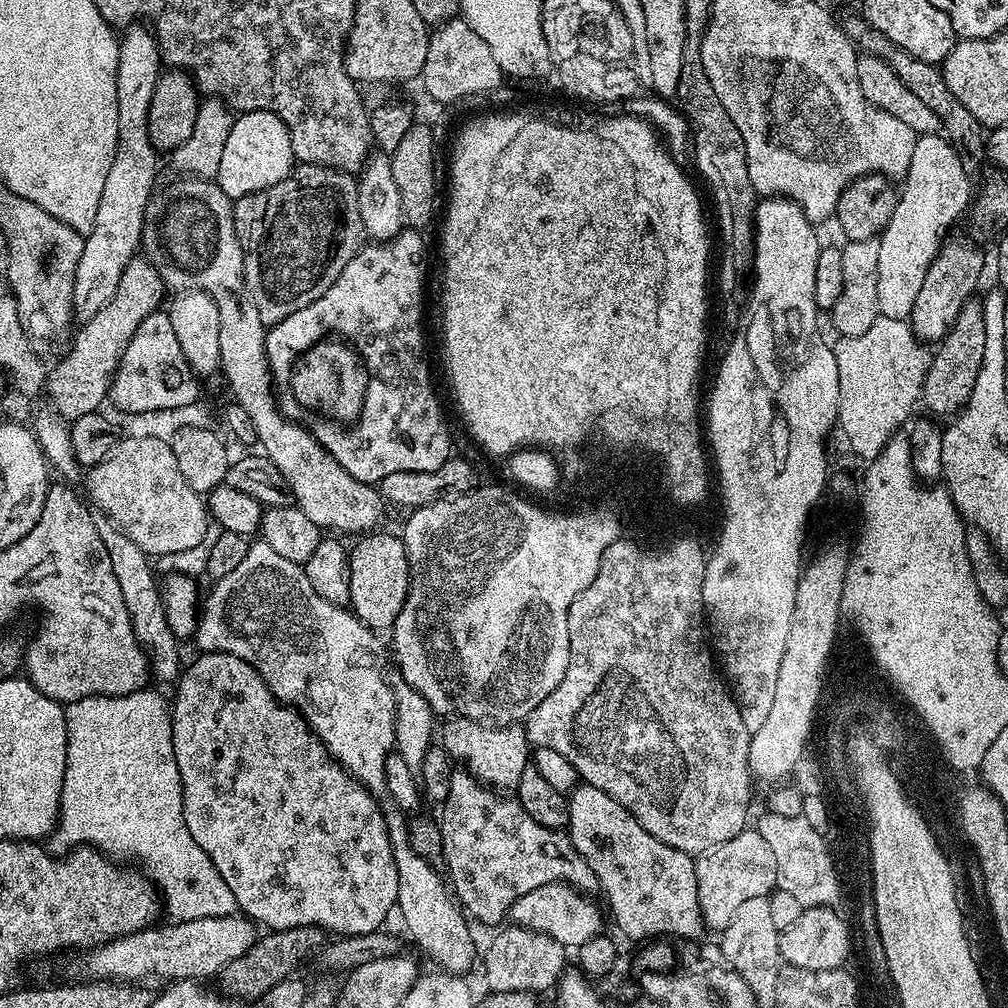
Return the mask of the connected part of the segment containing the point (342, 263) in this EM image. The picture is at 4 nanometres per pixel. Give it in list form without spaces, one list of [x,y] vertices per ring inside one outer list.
[[[300,162],[293,167],[291,174],[284,178],[282,182],[278,182],[266,190],[258,190],[254,194],[246,194],[234,201],[232,206],[234,226],[244,249],[244,291],[248,299],[254,302],[254,306],[260,315],[260,320],[265,326],[282,322],[286,318],[290,318],[290,314],[294,314],[298,310],[310,306],[318,298],[322,298],[322,294],[326,294],[326,290],[330,290],[330,286],[336,284],[338,274],[342,274],[342,270],[346,270],[349,262],[359,254],[366,237],[364,235],[364,227],[362,226],[362,214],[358,214],[357,183],[358,180],[355,175],[339,172],[337,168],[323,168],[321,164]]]

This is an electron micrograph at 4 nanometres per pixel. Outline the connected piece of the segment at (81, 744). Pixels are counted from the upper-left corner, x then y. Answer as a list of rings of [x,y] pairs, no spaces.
[[[141,690],[141,691],[138,691],[138,692],[131,692],[131,693],[130,693],[130,694],[126,694],[126,695],[125,695],[125,696],[87,696],[87,697],[86,697],[86,698],[82,698],[82,699],[81,699],[81,700],[76,700],[76,701],[75,701],[75,702],[74,702],[74,703],[73,703],[73,704],[70,704],[70,705],[67,705],[67,707],[65,707],[65,708],[64,708],[64,721],[65,721],[65,722],[66,722],[66,734],[67,734],[67,735],[68,735],[68,745],[67,745],[67,746],[66,746],[66,770],[65,770],[65,771],[64,771],[64,777],[63,777],[63,778],[62,778],[62,790],[61,790],[61,791],[60,791],[60,802],[59,802],[59,805],[58,805],[58,828],[61,828],[61,830],[62,830],[62,831],[64,831],[64,832],[65,832],[65,834],[66,834],[66,835],[68,835],[68,836],[69,836],[69,838],[70,838],[70,839],[72,839],[72,840],[76,840],[76,841],[72,841],[72,842],[79,842],[79,843],[80,843],[80,844],[81,844],[81,845],[84,845],[84,846],[91,846],[91,847],[93,847],[93,848],[95,848],[95,849],[97,849],[97,850],[103,850],[103,851],[104,851],[104,852],[105,852],[105,853],[108,853],[108,854],[113,854],[113,853],[112,853],[112,852],[116,852],[116,851],[120,851],[120,852],[121,852],[121,854],[122,854],[122,855],[124,855],[124,856],[137,856],[137,858],[138,858],[138,859],[140,859],[140,860],[144,860],[144,865],[142,865],[142,868],[143,868],[143,871],[144,871],[144,872],[145,872],[145,873],[146,873],[146,875],[147,875],[147,877],[148,877],[148,879],[149,879],[149,880],[151,880],[151,881],[152,881],[152,883],[153,883],[153,884],[155,884],[155,885],[156,885],[156,887],[157,887],[157,889],[158,889],[158,891],[159,891],[159,893],[160,893],[160,895],[161,895],[161,897],[162,897],[162,904],[163,904],[163,907],[164,907],[164,908],[165,908],[165,909],[166,909],[166,912],[169,912],[169,914],[170,914],[170,915],[172,915],[172,916],[173,916],[173,917],[172,917],[172,916],[169,916],[169,917],[171,917],[171,919],[172,919],[172,920],[173,920],[173,921],[176,921],[176,922],[179,922],[179,921],[182,921],[182,920],[197,920],[197,919],[198,919],[198,918],[222,918],[222,917],[223,917],[223,916],[235,916],[235,915],[237,915],[237,912],[238,912],[238,909],[237,909],[237,907],[236,907],[236,899],[235,899],[235,898],[234,898],[234,890],[230,890],[230,886],[226,886],[226,882],[222,882],[222,874],[218,874],[218,870],[217,870],[217,869],[216,869],[216,867],[215,867],[215,866],[214,866],[214,862],[210,862],[210,858],[209,858],[209,857],[208,857],[208,855],[207,855],[207,854],[206,854],[206,850],[202,850],[202,846],[198,846],[198,842],[194,842],[194,838],[190,838],[190,830],[186,830],[186,818],[185,818],[185,817],[184,817],[184,811],[183,811],[183,810],[182,810],[182,782],[181,782],[181,781],[180,781],[180,775],[179,775],[179,774],[178,774],[178,762],[174,762],[174,742],[173,742],[173,741],[172,741],[172,718],[171,718],[171,715],[170,715],[170,708],[169,708],[169,705],[168,705],[168,704],[167,704],[167,703],[166,703],[166,700],[163,700],[163,698],[162,698],[162,697],[160,697],[160,696],[159,696],[159,694],[158,694],[158,693],[156,693],[156,692],[148,692],[148,691],[149,691],[149,690]]]

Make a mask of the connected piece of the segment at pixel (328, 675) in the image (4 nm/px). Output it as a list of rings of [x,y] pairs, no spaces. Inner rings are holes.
[[[263,542],[249,543],[240,565],[211,586],[212,593],[205,600],[203,597],[196,621],[194,641],[199,651],[234,654],[252,664],[277,700],[295,708],[307,720],[332,759],[369,792],[379,793],[385,787],[383,766],[396,743],[396,697],[390,680],[388,684],[384,677],[384,648],[376,637],[379,635],[347,607],[326,602],[310,586],[310,578],[301,565],[282,558]]]

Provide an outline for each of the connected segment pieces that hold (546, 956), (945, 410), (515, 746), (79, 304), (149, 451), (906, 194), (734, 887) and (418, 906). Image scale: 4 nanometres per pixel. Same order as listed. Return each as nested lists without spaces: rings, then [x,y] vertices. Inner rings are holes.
[[[507,926],[508,928],[501,927],[499,931],[500,933],[497,934],[496,937],[493,938],[492,941],[488,944],[488,949],[483,949],[482,952],[482,960],[484,956],[484,980],[486,983],[489,984],[489,989],[491,989],[492,992],[530,992],[533,994],[541,994],[540,992],[544,992],[553,987],[555,985],[556,981],[559,979],[559,976],[561,972],[564,971],[566,967],[566,961],[564,961],[564,955],[566,955],[566,949],[563,944],[559,944],[557,940],[554,938],[550,938],[545,934],[545,932],[536,932],[532,928],[522,928],[519,926]]]
[[[979,299],[968,300],[962,310],[958,310],[954,326],[950,326],[948,333],[938,341],[935,348],[936,352],[931,353],[932,365],[925,376],[922,404],[929,408],[927,411],[933,417],[951,417],[968,403],[974,381],[978,378],[978,370],[982,370],[982,357],[986,354],[984,305]]]
[[[452,718],[445,724],[448,725],[444,728],[442,743],[453,761],[460,763],[461,760],[465,764],[461,765],[471,775],[493,790],[515,789],[522,778],[522,770],[530,767],[530,741],[519,723],[493,726],[476,718]]]
[[[132,26],[120,40],[118,54],[118,146],[106,186],[102,186],[102,202],[94,226],[84,236],[84,250],[74,274],[72,310],[77,321],[92,320],[118,290],[118,282],[131,260],[137,259],[144,238],[144,221],[148,215],[148,201],[153,199],[152,187],[156,184],[158,153],[150,142],[150,98],[154,86],[160,81],[162,57],[155,35],[147,27]]]
[[[128,436],[117,439],[114,447],[100,462],[87,469],[88,496],[93,505],[97,504],[105,512],[107,519],[120,531],[125,532],[134,543],[149,557],[159,558],[166,554],[178,554],[190,550],[206,538],[210,523],[206,500],[199,492],[186,486],[182,470],[174,458],[174,450],[167,439],[159,440],[156,436]]]
[[[917,158],[908,167],[908,185],[899,193],[894,214],[879,237],[879,315],[905,321],[911,317],[914,298],[918,298],[918,290],[922,290],[922,278],[942,243],[943,232],[951,226],[960,208],[960,191],[970,180],[959,162],[951,164],[944,160],[941,164],[923,164],[922,160]]]
[[[745,830],[734,834],[730,842],[711,848],[695,857],[696,881],[698,882],[698,906],[704,919],[705,929],[723,933],[734,914],[750,898],[770,897],[776,888],[777,864],[769,843],[756,830]]]
[[[392,810],[392,813],[389,811],[386,816],[388,837],[392,843],[394,862],[398,866],[398,916],[400,912],[405,930],[412,935],[413,942],[436,963],[437,969],[449,974],[468,974],[464,972],[471,970],[472,959],[475,956],[477,959],[478,956],[478,948],[476,952],[472,932],[468,929],[469,921],[458,907],[457,901],[450,895],[445,877],[441,873],[440,877],[432,869],[435,867],[429,861],[423,860],[408,843],[409,825],[406,820],[404,824],[403,818],[405,817],[396,810]]]

